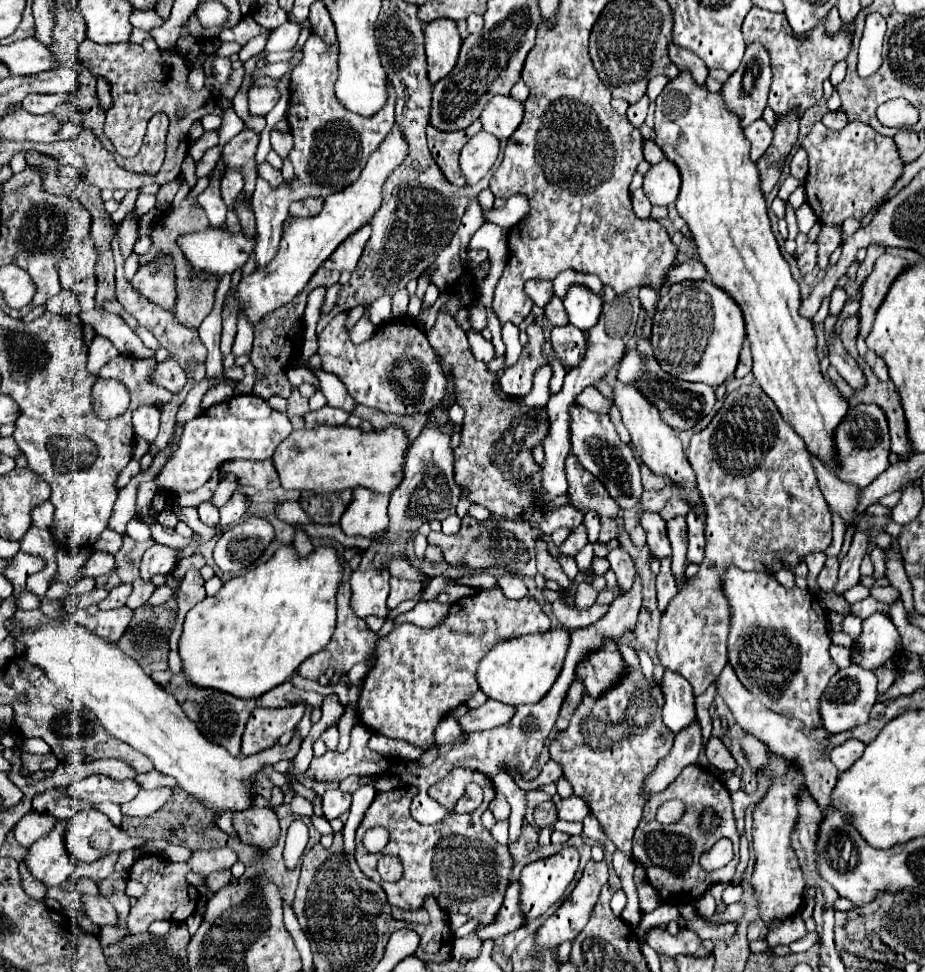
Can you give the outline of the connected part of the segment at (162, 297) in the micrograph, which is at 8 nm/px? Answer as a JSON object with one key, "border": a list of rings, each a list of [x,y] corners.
{"border":[[[166,258],[166,262],[152,262],[148,266],[142,266],[136,276],[132,278],[132,288],[144,296],[146,300],[158,304],[166,312],[172,312],[176,290],[174,290],[174,276],[172,276],[172,260]]]}

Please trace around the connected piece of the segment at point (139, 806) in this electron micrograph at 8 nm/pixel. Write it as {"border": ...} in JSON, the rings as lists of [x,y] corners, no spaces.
{"border":[[[158,788],[158,790],[140,790],[134,800],[120,806],[124,816],[150,816],[156,812],[156,808],[162,808],[168,798],[172,796],[170,788]]]}

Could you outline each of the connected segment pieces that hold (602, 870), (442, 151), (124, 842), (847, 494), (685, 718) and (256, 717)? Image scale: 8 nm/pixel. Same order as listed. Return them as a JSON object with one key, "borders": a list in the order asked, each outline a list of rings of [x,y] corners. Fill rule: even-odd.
{"borders":[[[[590,860],[584,868],[584,874],[582,878],[578,880],[574,892],[562,902],[562,906],[538,928],[536,932],[536,946],[538,946],[538,952],[544,952],[544,950],[552,950],[556,946],[560,946],[562,942],[566,940],[574,940],[578,936],[578,932],[588,924],[588,918],[592,914],[592,908],[600,896],[600,888],[608,882],[608,866],[606,862],[594,862]]],[[[478,120],[466,130],[458,130],[458,132],[440,132],[428,126],[428,148],[432,152],[432,158],[444,172],[444,178],[452,186],[458,186],[458,188],[464,186],[464,176],[458,166],[458,156],[462,146],[480,130],[482,130],[482,124]]],[[[94,808],[78,812],[76,816],[72,816],[66,822],[66,828],[64,828],[64,848],[66,848],[66,852],[74,860],[80,860],[80,862],[86,862],[86,864],[96,862],[110,852],[120,854],[120,852],[132,848],[132,844],[128,846],[128,842],[130,842],[130,836],[126,832],[120,832],[120,828],[116,828],[108,820],[106,814],[98,812]],[[100,830],[104,830],[112,836],[112,844],[110,844],[112,850],[108,850],[108,852],[100,852],[100,850],[92,848],[92,844],[90,844],[90,836],[94,832],[100,832]]],[[[812,456],[812,466],[816,468],[816,478],[826,502],[836,514],[846,520],[846,524],[852,524],[858,518],[854,512],[854,508],[858,506],[858,488],[838,480],[834,472],[826,464],[822,464],[822,460],[816,460],[816,456]]],[[[668,672],[662,678],[662,690],[666,694],[664,704],[664,724],[678,734],[680,730],[688,728],[696,720],[696,708],[694,708],[694,696],[692,686],[678,674]]],[[[304,706],[288,708],[256,708],[250,714],[242,736],[242,756],[252,756],[278,742],[284,732],[292,732],[304,716]]]]}

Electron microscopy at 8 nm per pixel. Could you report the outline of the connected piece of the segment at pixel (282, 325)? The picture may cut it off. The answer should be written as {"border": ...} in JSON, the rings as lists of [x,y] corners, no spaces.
{"border":[[[320,267],[318,272],[312,276],[312,280],[308,282],[308,288],[304,288],[304,292],[300,292],[300,296],[296,296],[296,300],[284,304],[284,308],[276,308],[276,312],[272,312],[272,316],[266,316],[264,320],[260,320],[260,324],[254,326],[254,344],[252,344],[252,352],[250,352],[250,362],[254,364],[258,374],[264,374],[262,380],[256,380],[254,384],[254,394],[260,398],[270,398],[274,394],[288,398],[292,394],[292,384],[288,382],[286,370],[292,368],[294,364],[300,362],[300,346],[302,346],[302,336],[304,336],[304,308],[306,308],[306,300],[308,294],[318,288],[318,286],[332,286],[336,284],[340,278],[340,272],[328,272],[324,267]]]}

